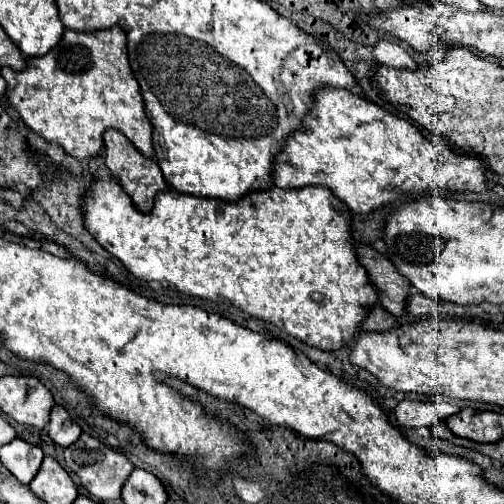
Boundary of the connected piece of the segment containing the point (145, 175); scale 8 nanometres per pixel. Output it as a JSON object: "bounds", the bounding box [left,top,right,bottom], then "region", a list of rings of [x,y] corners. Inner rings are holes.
{"bounds":[104,129,168,213],"region":[[[114,129],[104,133],[104,149],[106,149],[106,159],[104,161],[106,161],[106,167],[110,169],[112,179],[116,179],[120,183],[120,187],[130,195],[130,199],[136,205],[138,211],[150,213],[152,207],[154,207],[154,197],[168,189],[156,159],[144,157],[120,131],[114,131]]]}

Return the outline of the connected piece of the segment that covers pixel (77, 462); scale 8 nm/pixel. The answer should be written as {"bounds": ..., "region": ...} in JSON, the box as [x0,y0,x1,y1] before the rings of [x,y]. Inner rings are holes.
{"bounds":[64,433,134,501],"region":[[[82,433],[76,443],[72,443],[70,447],[64,449],[64,461],[66,461],[68,469],[78,475],[82,487],[98,501],[114,501],[114,499],[118,499],[126,477],[134,469],[134,465],[122,453],[106,447],[104,443],[100,443],[98,439],[94,439],[88,433]]]}

